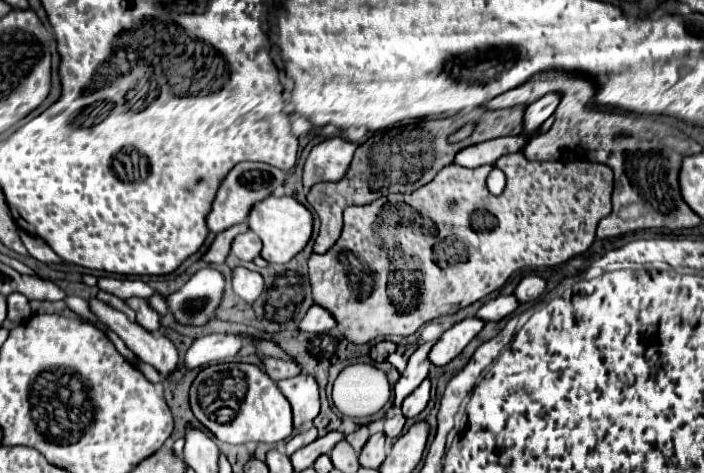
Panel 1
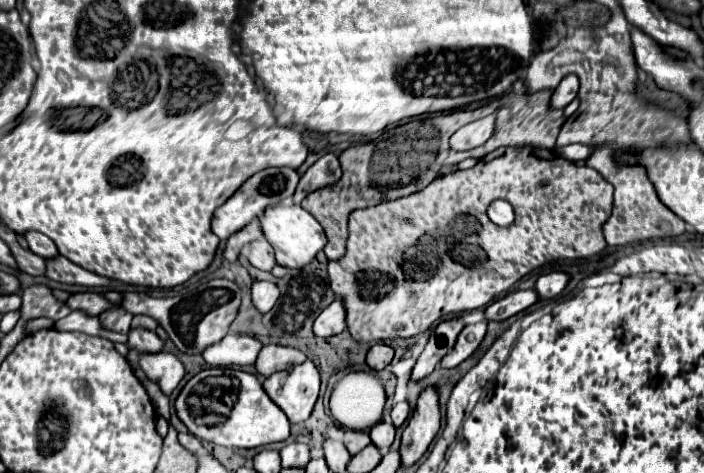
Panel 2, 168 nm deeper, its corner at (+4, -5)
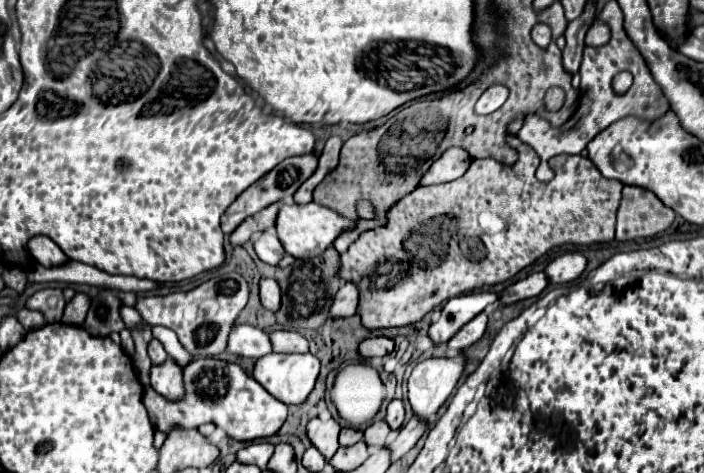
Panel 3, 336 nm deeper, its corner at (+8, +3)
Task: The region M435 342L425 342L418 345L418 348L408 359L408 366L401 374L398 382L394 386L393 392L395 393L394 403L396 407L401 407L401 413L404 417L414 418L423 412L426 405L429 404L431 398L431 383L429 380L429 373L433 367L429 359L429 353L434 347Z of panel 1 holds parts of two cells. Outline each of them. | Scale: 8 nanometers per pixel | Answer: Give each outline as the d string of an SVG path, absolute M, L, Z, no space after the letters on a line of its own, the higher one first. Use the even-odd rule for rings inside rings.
M425 342L418 345L418 348L408 359L408 366L401 374L398 382L394 386L394 403L396 407L401 407L402 401L406 396L412 394L424 379L429 377L431 367L429 353L434 347L435 342Z
M429 378L424 379L420 386L406 396L401 404L401 413L404 417L414 418L423 412L431 398L431 383Z

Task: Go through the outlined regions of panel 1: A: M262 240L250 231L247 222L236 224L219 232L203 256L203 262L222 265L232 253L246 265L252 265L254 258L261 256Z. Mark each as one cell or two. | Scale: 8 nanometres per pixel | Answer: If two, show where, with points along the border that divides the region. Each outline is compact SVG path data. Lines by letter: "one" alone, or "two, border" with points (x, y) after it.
A: two, border (249, 231), (240, 233), (231, 242), (231, 252)

